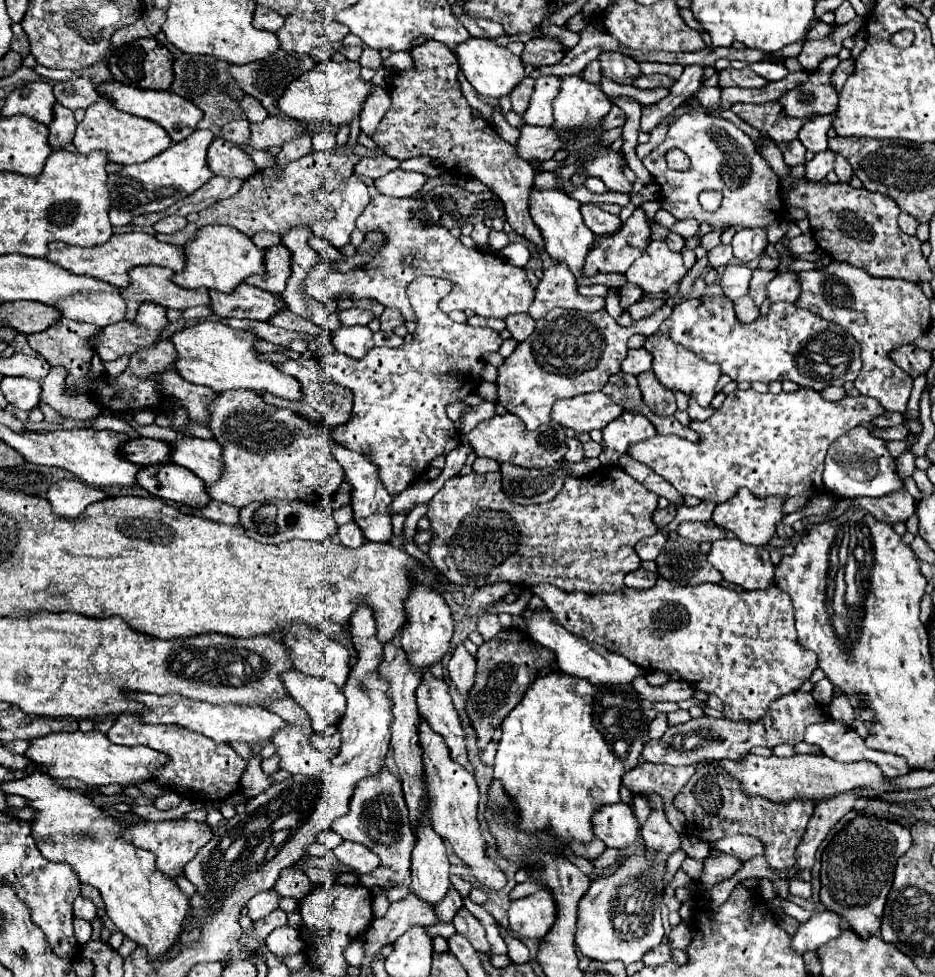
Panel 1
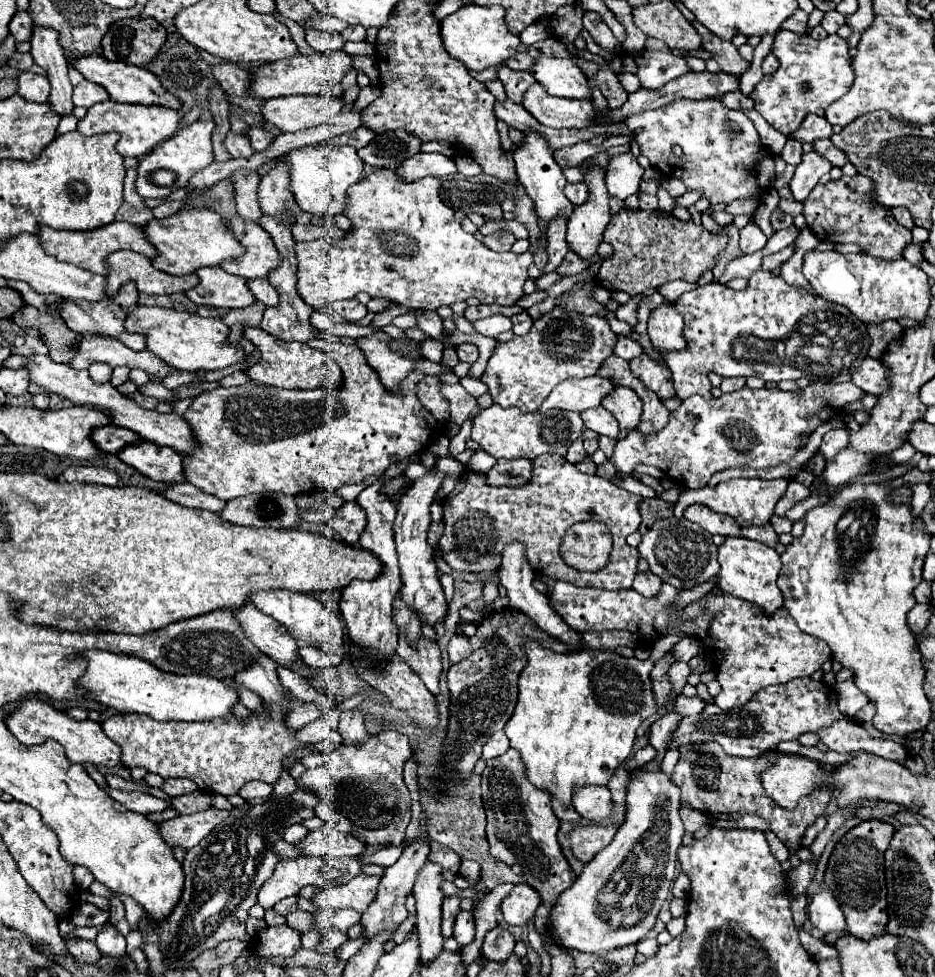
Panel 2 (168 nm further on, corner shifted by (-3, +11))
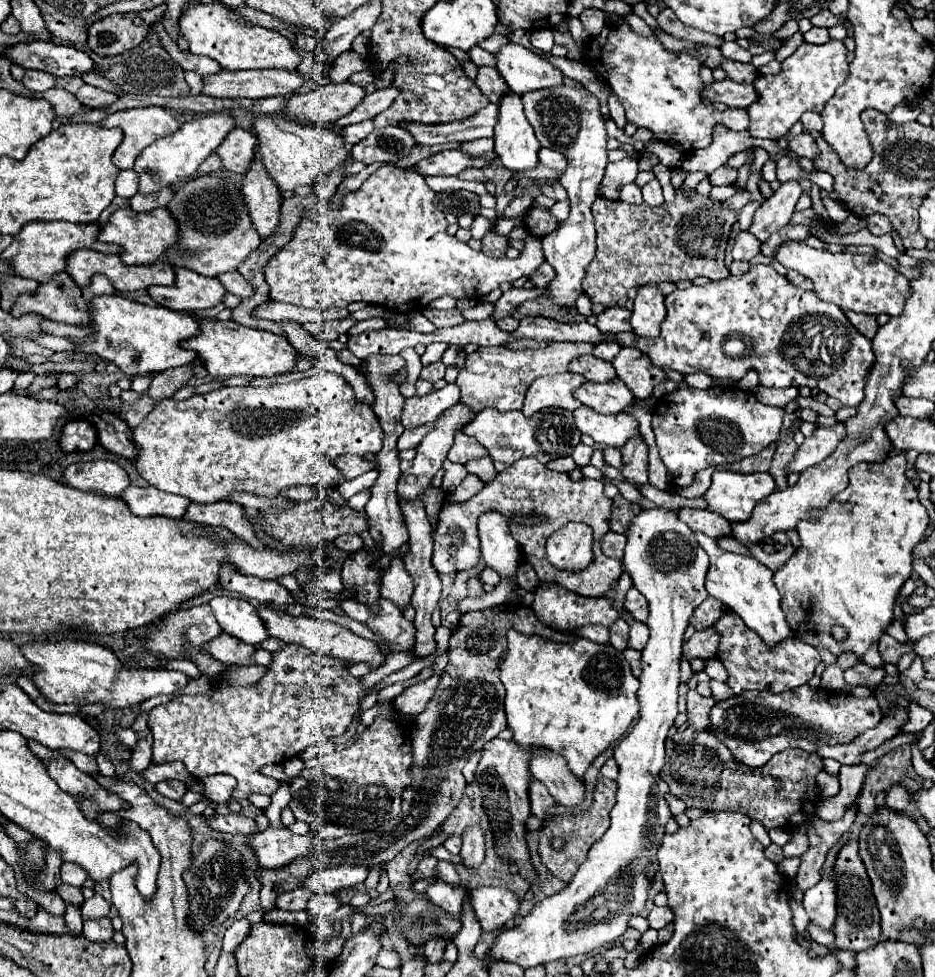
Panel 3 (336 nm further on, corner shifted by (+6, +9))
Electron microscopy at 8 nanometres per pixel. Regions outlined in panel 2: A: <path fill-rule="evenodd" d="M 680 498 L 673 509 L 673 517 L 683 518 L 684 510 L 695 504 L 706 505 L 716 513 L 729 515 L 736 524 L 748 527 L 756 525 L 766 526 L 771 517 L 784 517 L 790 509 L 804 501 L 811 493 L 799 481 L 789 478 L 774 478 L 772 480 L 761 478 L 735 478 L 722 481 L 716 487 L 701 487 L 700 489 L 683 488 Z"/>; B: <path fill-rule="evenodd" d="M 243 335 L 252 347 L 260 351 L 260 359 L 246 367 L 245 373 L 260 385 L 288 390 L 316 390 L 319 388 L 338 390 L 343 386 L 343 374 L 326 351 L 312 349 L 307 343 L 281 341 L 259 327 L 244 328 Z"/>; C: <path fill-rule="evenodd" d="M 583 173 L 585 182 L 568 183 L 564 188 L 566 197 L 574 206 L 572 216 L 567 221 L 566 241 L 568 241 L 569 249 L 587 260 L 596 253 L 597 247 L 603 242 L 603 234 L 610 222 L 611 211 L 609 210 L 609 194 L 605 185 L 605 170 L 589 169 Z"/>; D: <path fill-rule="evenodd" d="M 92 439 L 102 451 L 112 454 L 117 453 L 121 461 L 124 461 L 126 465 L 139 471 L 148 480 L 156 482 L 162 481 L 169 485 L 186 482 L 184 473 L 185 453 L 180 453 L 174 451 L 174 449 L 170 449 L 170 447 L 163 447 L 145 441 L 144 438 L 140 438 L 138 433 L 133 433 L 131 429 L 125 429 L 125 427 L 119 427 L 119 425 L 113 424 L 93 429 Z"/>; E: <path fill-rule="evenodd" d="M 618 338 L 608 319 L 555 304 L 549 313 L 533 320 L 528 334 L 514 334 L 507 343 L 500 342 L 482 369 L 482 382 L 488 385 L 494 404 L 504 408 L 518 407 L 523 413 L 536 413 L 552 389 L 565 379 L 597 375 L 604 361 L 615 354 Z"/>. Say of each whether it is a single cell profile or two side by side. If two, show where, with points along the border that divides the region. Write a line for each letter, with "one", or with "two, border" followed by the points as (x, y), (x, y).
A: two, border (791, 479), (787, 489), (774, 507), (775, 513)
B: one
C: two, border (585, 182), (588, 197), (582, 204), (574, 206)
D: two, border (144, 440), (124, 446), (119, 453)
E: one

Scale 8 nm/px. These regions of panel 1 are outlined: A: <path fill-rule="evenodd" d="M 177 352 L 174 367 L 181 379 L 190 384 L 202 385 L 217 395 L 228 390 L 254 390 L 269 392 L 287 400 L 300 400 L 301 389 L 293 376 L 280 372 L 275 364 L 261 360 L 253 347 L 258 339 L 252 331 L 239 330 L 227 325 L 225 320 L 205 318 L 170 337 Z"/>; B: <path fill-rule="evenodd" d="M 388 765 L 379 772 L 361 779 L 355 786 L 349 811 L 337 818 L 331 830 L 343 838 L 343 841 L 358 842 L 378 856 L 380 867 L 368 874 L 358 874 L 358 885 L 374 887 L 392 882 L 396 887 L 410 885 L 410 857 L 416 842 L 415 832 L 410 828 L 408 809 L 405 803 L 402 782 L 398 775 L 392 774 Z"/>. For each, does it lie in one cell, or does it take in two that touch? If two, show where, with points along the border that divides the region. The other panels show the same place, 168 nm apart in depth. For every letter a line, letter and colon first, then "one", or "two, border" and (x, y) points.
A: one
B: one

